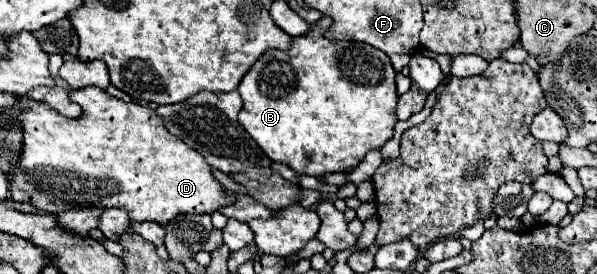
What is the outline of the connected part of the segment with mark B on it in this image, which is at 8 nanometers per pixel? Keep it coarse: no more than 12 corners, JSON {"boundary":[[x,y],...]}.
{"boundary":[[325,38],[243,76],[239,124],[297,174],[353,170],[397,124],[395,70]]}

